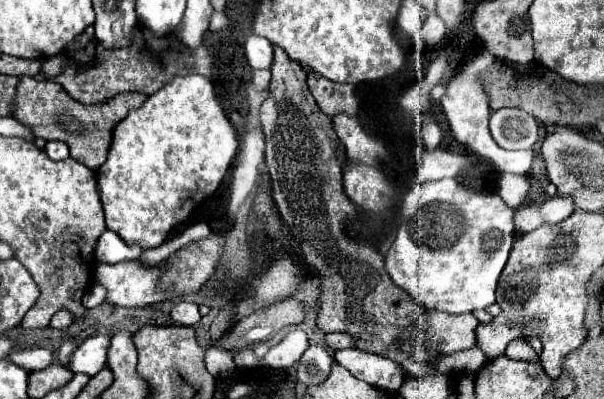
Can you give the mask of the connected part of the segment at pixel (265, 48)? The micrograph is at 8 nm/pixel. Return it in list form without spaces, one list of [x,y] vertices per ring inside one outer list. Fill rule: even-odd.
[[[250,34],[244,42],[246,58],[252,68],[270,68],[272,64],[272,44],[266,38]]]

